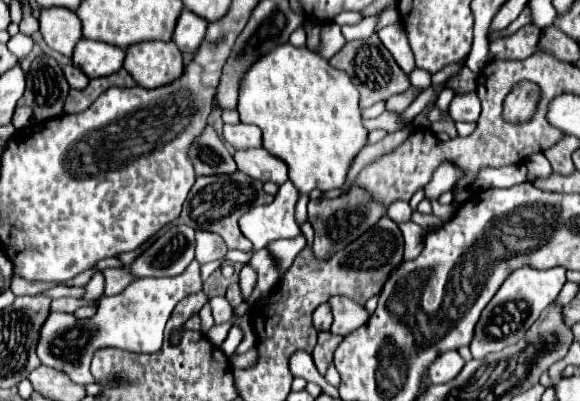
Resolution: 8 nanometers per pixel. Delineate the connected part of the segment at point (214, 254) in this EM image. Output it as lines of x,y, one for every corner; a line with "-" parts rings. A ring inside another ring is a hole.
197,232
197,262
199,264
207,264
213,260
221,260
227,254
227,246
225,242
221,242
221,238
213,232

